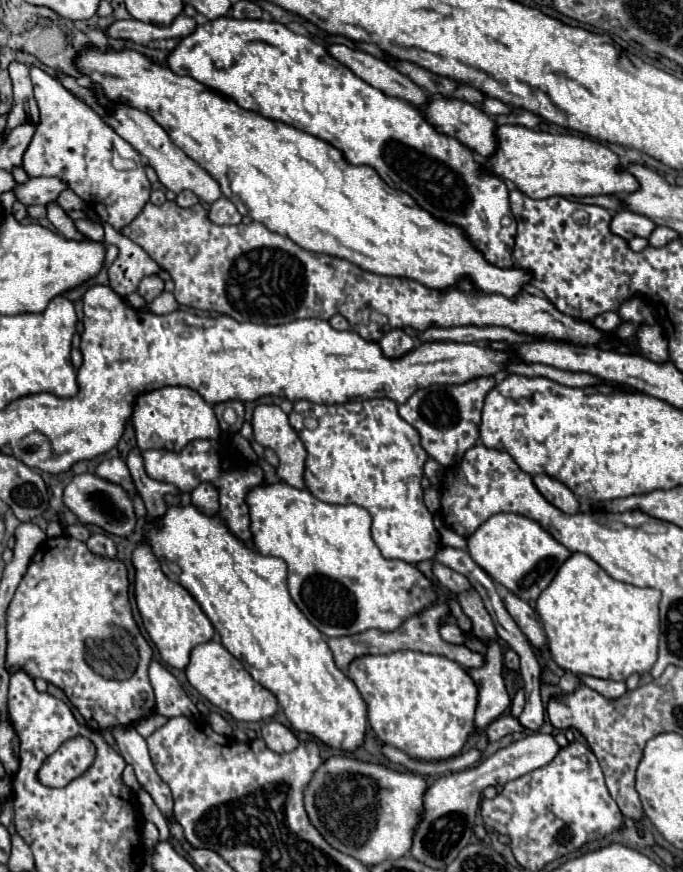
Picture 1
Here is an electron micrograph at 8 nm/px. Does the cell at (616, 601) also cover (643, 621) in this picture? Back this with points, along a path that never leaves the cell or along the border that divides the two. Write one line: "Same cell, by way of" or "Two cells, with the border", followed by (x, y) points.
Same cell, by way of (638, 603)

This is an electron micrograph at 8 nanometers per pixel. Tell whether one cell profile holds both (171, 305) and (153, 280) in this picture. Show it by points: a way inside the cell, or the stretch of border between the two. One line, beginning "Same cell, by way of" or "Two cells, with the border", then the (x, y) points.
Two cells, with the border (149, 306), (149, 304), (152, 301), (154, 301), (154, 299), (156, 299), (158, 295), (161, 295), (163, 291)

